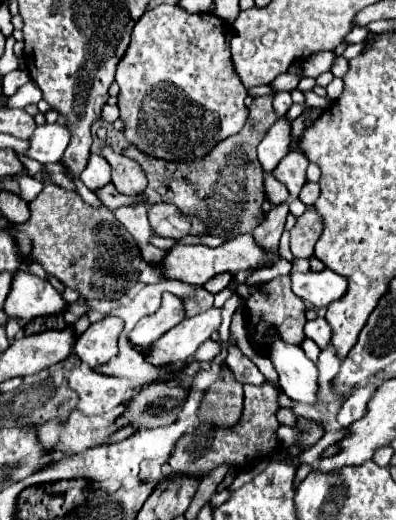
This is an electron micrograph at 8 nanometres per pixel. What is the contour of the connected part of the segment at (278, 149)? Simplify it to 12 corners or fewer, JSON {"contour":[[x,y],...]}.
{"contour":[[280,119],[258,145],[262,171],[286,157],[290,125]]}

